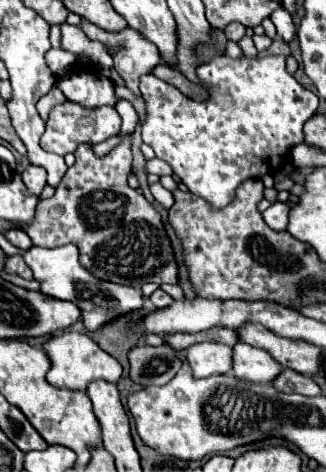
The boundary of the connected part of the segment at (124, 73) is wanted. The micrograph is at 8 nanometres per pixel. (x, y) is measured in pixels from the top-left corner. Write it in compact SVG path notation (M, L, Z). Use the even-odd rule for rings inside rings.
M85 19L81 21L81 29L91 41L101 41L103 45L123 45L123 49L113 55L113 61L117 73L127 81L131 91L139 91L139 77L151 73L161 61L155 45L151 45L151 41L143 41L143 37L139 37L133 29L109 33Z

